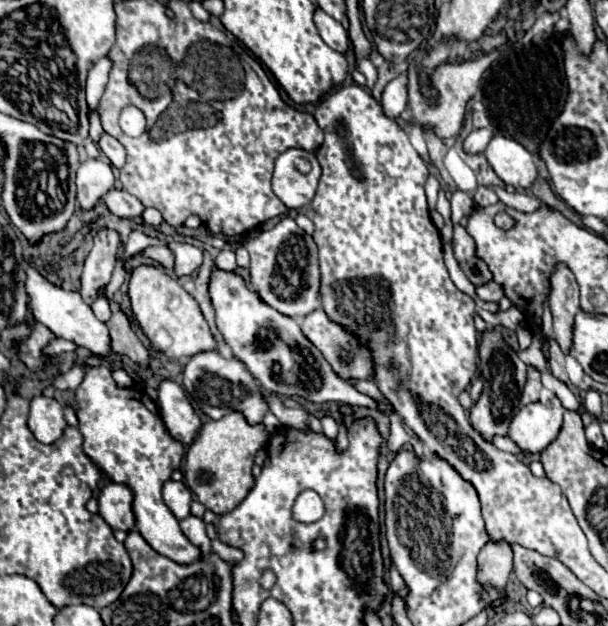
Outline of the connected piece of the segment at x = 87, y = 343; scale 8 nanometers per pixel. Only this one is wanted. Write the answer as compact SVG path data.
M28 267L28 281L26 281L26 291L30 297L30 307L34 317L46 325L56 337L64 337L74 341L80 347L90 349L94 355L98 357L108 357L112 355L112 347L110 347L110 333L106 323L102 323L100 319L94 317L92 309L82 301L80 293L72 293L66 291L62 287L52 285L46 277L42 277L34 267Z

